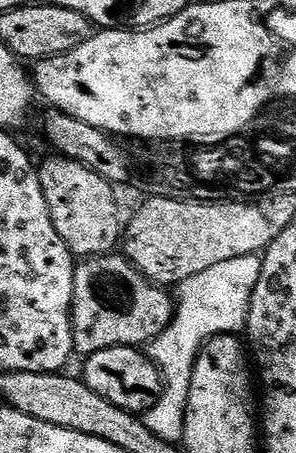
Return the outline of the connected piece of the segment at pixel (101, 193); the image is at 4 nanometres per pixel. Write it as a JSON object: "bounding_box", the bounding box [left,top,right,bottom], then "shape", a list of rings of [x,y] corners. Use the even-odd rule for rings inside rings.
{"bounding_box":[39,154,126,258],"shape":[[[52,154],[52,157],[43,165],[39,165],[40,181],[46,194],[48,209],[52,215],[54,226],[58,234],[68,243],[70,249],[77,257],[87,258],[89,256],[103,256],[111,253],[112,248],[120,240],[120,235],[125,235],[126,224],[120,221],[120,200],[116,197],[118,192],[117,185],[100,176],[92,168],[86,167],[85,164],[79,164],[76,160],[70,159],[69,156]]]}

